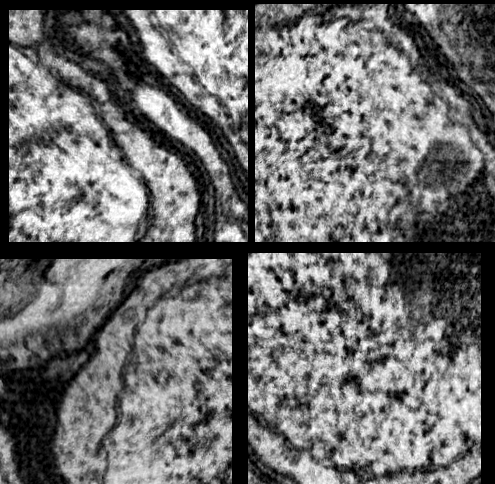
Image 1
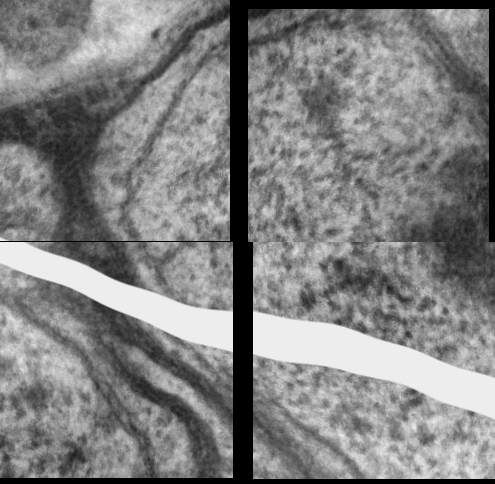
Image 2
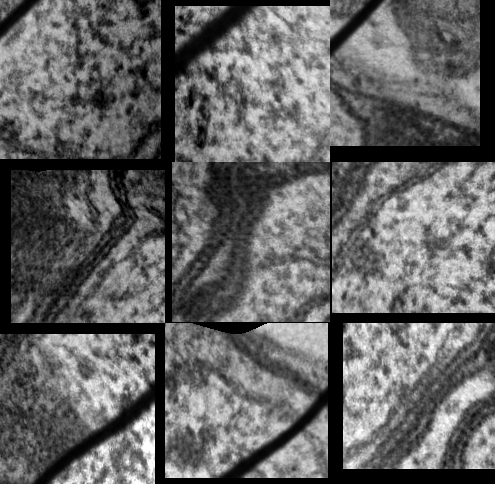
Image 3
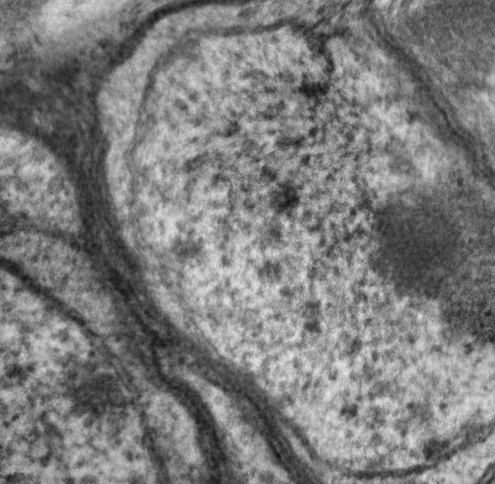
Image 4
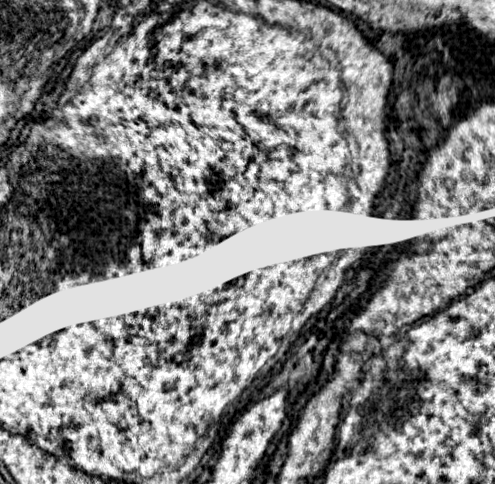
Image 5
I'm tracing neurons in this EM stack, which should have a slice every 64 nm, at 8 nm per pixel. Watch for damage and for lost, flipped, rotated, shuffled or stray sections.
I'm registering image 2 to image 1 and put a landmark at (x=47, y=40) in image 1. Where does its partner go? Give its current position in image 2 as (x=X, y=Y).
(x=33, y=295)

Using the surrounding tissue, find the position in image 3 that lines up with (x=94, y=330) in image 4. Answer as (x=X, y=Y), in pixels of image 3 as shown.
(x=377, y=194)

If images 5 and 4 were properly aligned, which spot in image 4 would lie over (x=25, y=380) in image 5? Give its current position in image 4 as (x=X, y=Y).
(x=471, y=377)

